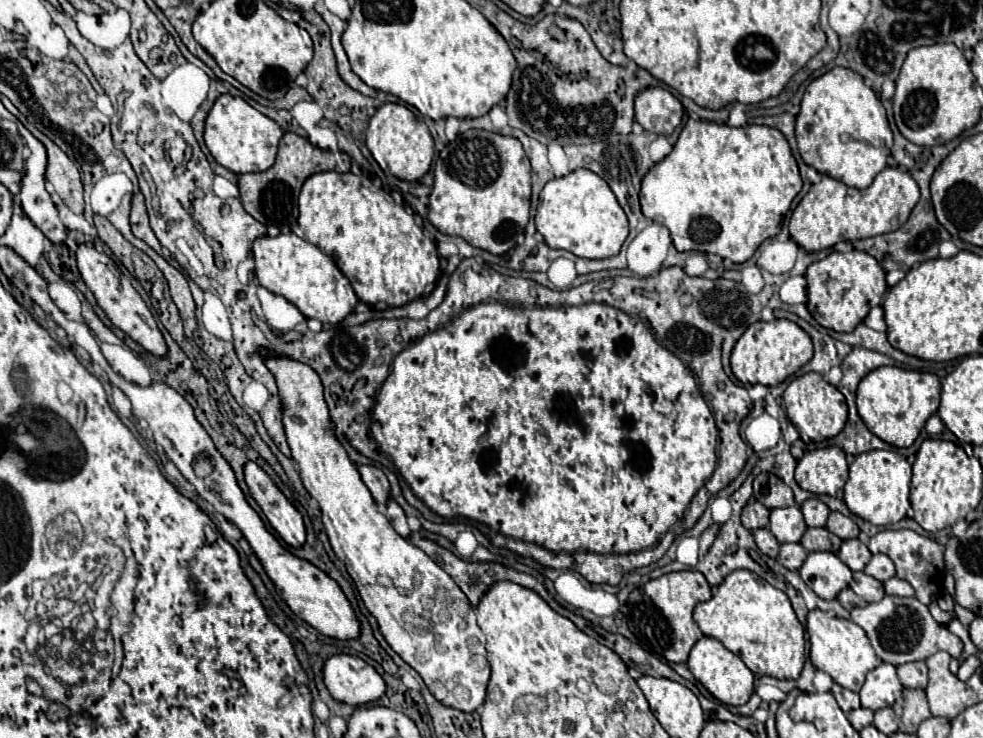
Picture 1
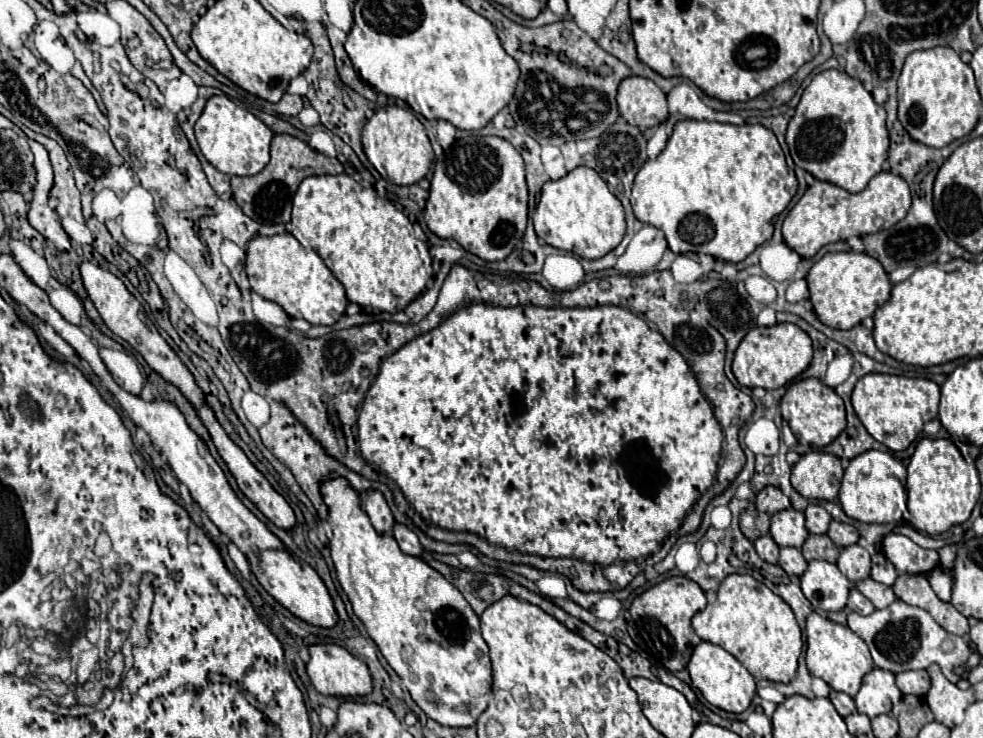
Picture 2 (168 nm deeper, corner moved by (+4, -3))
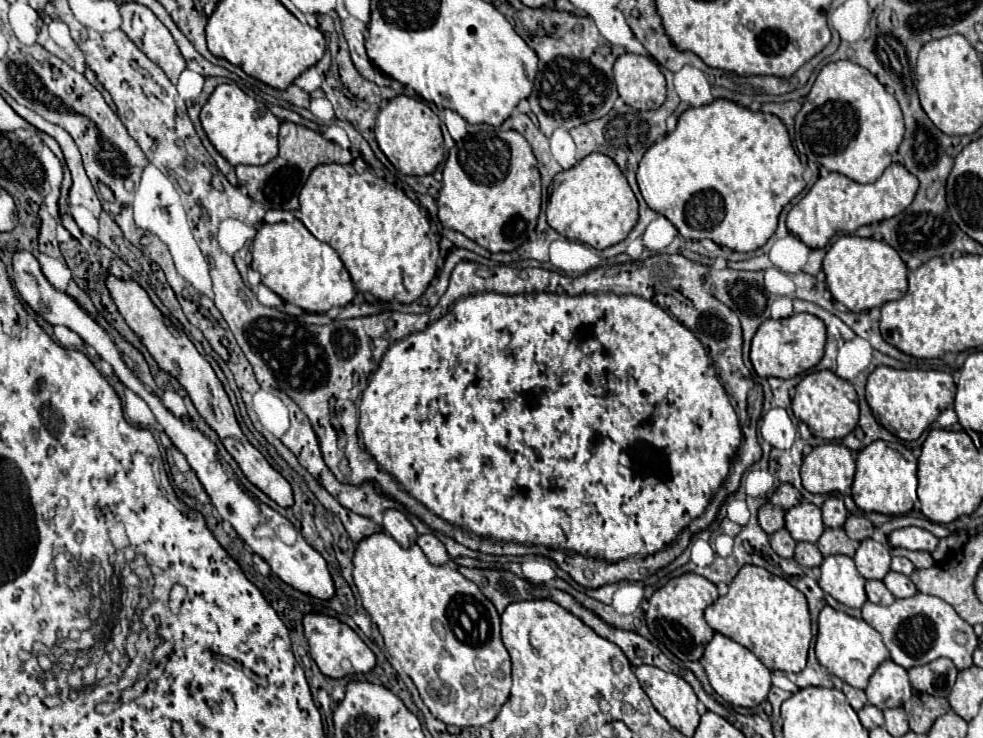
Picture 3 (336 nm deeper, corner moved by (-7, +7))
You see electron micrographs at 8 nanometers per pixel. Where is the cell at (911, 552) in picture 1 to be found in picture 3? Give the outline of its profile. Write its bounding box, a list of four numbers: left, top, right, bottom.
[888,526,938,552]

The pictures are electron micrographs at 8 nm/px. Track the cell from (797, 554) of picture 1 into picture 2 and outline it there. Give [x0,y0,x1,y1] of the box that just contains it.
[779,548,807,576]

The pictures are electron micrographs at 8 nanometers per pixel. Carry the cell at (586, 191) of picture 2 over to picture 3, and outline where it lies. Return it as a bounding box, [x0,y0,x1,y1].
[546,154,638,250]

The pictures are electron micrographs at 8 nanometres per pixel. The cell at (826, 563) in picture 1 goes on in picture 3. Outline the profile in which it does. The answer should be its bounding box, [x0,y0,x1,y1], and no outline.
[820,554,868,608]

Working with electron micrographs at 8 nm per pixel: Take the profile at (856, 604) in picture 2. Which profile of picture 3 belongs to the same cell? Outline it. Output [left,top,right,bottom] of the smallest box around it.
[866,580,894,606]

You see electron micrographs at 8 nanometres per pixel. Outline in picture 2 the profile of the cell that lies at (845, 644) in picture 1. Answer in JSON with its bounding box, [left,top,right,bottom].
[807,612,873,698]

